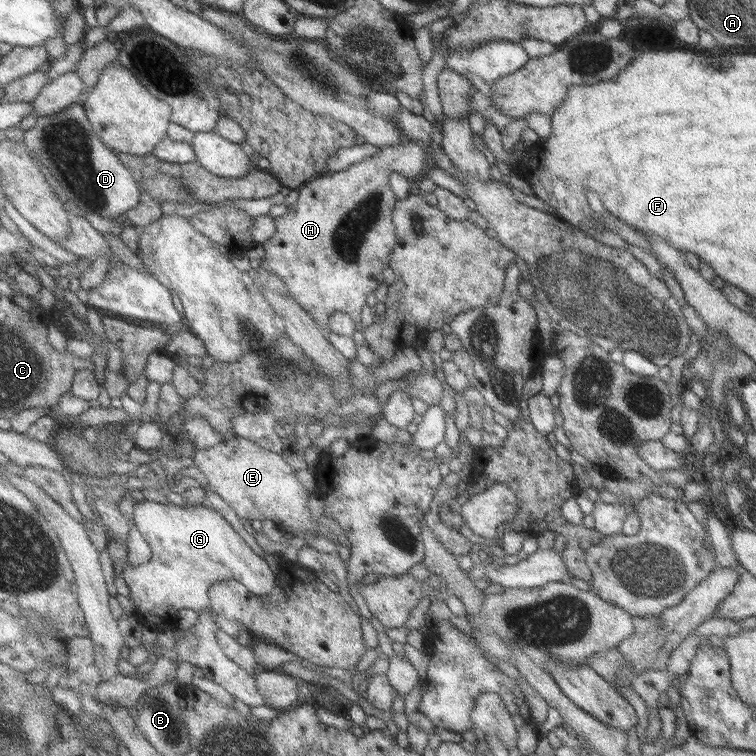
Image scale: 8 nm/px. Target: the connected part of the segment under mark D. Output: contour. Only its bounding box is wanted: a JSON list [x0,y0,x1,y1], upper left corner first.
[22,102,143,220]

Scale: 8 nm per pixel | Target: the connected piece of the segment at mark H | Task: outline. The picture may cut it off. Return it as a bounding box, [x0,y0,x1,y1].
[258,141,430,331]

